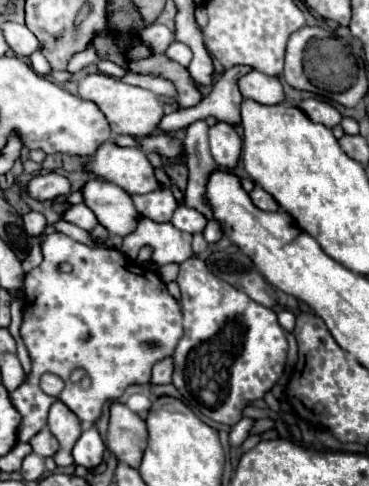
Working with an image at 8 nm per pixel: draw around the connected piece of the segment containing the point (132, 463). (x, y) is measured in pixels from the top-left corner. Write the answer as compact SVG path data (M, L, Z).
M112 403L108 423L108 449L120 463L138 469L148 445L146 423L122 403Z

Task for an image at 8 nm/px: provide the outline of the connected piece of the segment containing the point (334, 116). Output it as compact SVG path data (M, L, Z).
M304 99L298 103L298 107L308 115L308 119L312 123L322 123L326 127L334 127L340 123L342 115L326 101L318 101L318 99Z

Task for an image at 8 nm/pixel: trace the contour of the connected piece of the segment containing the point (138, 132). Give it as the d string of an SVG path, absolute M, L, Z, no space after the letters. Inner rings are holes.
M94 73L94 75L84 77L80 81L78 95L82 99L94 101L102 109L102 113L106 115L114 135L118 135L118 133L132 135L132 137L150 135L150 133L154 133L158 129L158 123L164 117L164 107L162 107L162 103L158 101L158 97L152 91L134 87L134 85L126 85L120 79L114 79L114 77L102 75L102 73Z

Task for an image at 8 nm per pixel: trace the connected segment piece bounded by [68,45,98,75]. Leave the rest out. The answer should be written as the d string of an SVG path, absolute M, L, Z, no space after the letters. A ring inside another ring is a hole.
M90 45L86 51L82 51L82 53L78 53L78 55L72 57L72 61L68 63L68 71L74 75L74 73L82 71L84 67L88 67L88 65L92 65L92 63L98 63L98 57L96 57L94 47Z

